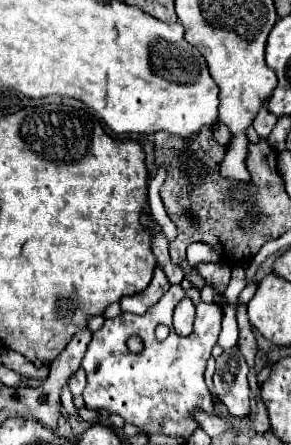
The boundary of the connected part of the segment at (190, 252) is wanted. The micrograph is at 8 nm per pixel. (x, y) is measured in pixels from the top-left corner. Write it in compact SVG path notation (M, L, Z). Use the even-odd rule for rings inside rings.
M197 242L187 248L187 262L191 268L197 268L203 262L219 262L219 256L207 244L203 246L201 242Z

